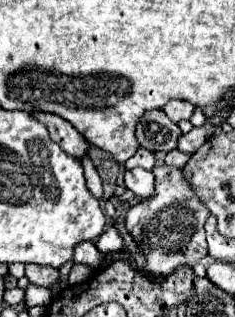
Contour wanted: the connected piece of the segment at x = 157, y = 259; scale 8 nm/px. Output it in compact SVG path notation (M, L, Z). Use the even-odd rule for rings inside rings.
M156 165L152 171L156 177L156 191L152 197L140 201L126 213L126 227L140 245L140 251L146 255L144 271L154 277L170 275L182 265L194 267L208 253L204 235L208 209L194 197L194 193L190 193L190 185L186 185L182 169Z

